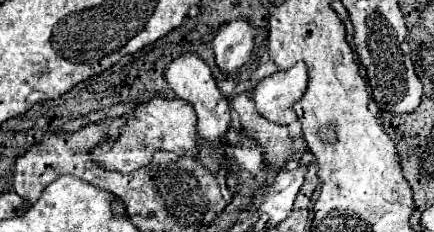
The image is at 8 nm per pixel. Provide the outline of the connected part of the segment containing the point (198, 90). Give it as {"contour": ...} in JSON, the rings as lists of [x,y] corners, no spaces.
{"contour":[[[186,53],[186,55],[180,55],[176,57],[164,71],[164,79],[168,81],[170,89],[176,93],[178,99],[184,99],[188,101],[196,113],[198,113],[198,133],[204,141],[214,141],[214,143],[220,143],[228,131],[228,125],[232,121],[230,117],[230,107],[226,103],[226,99],[222,97],[214,77],[212,77],[212,71],[210,67],[204,63],[204,59],[200,59],[200,55],[196,53]]]}

